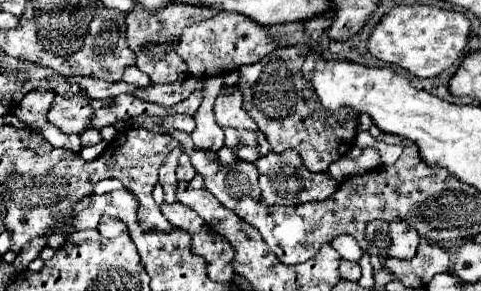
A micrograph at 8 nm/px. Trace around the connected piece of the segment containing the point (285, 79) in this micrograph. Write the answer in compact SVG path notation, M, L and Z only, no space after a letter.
M308 44L276 48L272 54L264 56L260 62L256 62L252 66L242 66L238 70L240 72L238 88L244 92L244 110L252 116L252 120L258 124L258 128L266 134L266 138L272 146L272 152L284 152L284 150L292 148L302 156L306 168L310 168L312 172L326 172L328 166L332 162L336 162L340 156L344 156L350 150L350 146L354 144L354 138L358 134L358 114L352 112L352 108L340 108L340 112L324 112L324 106L320 104L312 84L308 84L308 80L304 80L304 76L302 76L302 64L304 64L304 56L308 56L308 52L320 56Z

